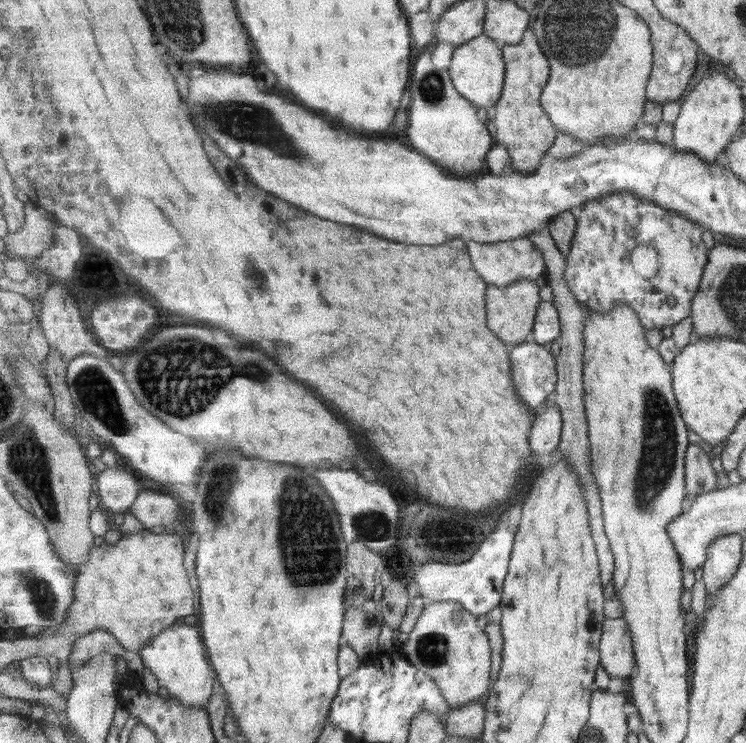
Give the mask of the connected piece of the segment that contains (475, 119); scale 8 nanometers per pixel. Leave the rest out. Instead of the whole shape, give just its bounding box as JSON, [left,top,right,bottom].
[407,50,493,178]

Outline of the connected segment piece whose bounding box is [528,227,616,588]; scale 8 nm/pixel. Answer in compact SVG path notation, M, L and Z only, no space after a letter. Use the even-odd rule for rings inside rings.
M545 227L540 231L535 231L528 234L528 238L533 241L537 249L544 253L544 261L546 264L546 280L547 284L553 290L553 304L557 306L560 312L562 333L558 338L560 342L560 354L556 358L558 368L558 383L555 391L555 403L561 409L563 428L562 439L558 450L561 450L566 456L566 461L572 464L576 473L580 476L584 484L584 493L588 500L588 511L590 523L592 524L592 535L596 542L596 551L601 567L601 584L603 588L613 580L616 570L616 558L610 545L609 537L607 536L604 525L604 514L602 509L602 498L598 487L598 482L592 473L592 444L588 435L588 418L586 417L586 406L584 403L584 362L585 355L585 311L583 304L575 298L568 282L565 278L565 269L567 268L566 256L559 250L554 238L551 236L550 228Z

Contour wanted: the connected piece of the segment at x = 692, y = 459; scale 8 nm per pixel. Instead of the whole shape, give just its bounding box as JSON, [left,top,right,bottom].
[686,443,715,498]

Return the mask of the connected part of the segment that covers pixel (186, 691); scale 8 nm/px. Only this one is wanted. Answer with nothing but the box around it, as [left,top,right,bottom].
[139,624,213,710]

